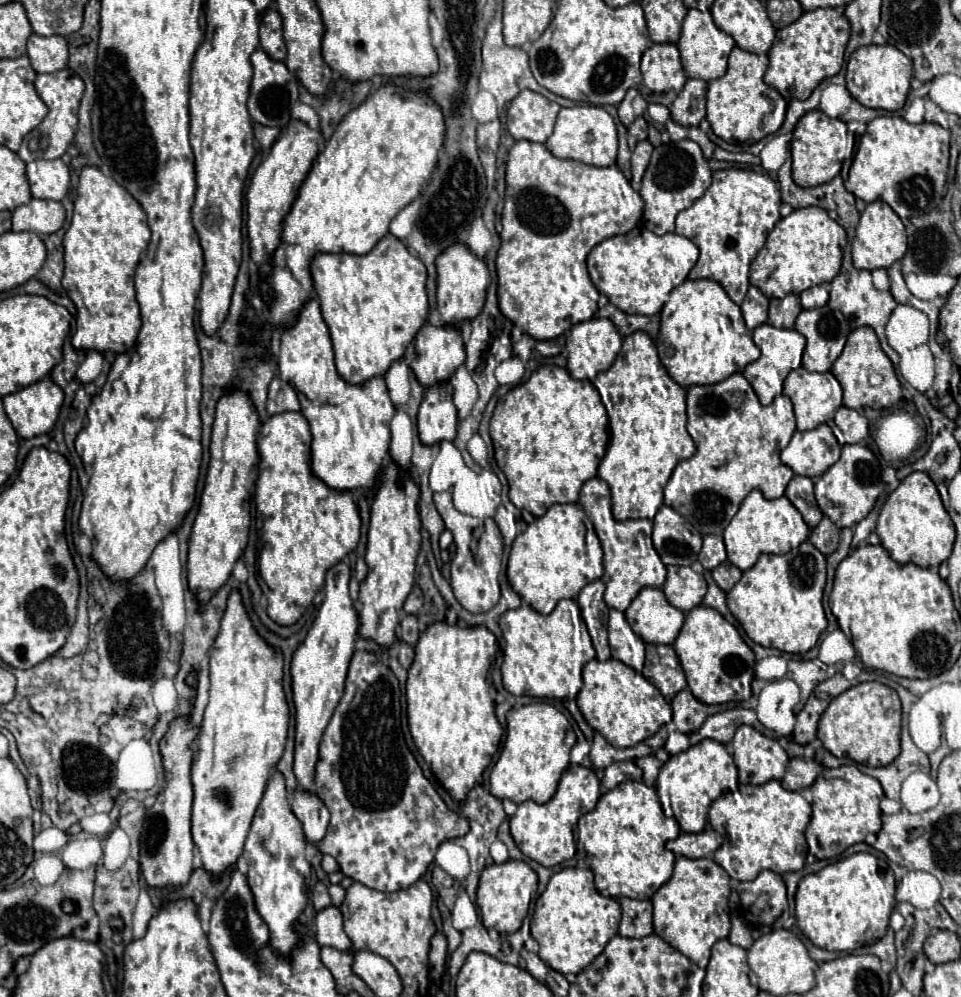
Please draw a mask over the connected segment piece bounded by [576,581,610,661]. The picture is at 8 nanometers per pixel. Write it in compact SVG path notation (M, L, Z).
M602 581L588 583L580 591L580 595L576 597L576 603L580 607L582 619L588 627L590 637L592 637L592 643L594 643L594 649L596 649L596 659L598 661L610 659L608 633L606 633L608 605L604 603L604 583Z

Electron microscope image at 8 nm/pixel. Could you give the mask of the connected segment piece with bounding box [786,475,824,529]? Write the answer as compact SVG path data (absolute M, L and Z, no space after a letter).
M794 475L786 487L786 497L802 513L802 517L810 529L814 529L820 523L820 519L824 517L814 499L814 483L810 477Z

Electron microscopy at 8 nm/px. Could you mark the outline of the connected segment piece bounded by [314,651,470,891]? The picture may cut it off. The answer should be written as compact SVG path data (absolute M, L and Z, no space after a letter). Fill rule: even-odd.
M370 651L354 653L350 661L344 695L334 709L334 717L330 719L320 743L314 793L330 811L328 833L318 849L332 855L346 877L376 891L400 891L410 887L410 883L416 883L432 865L440 843L462 837L470 829L466 819L458 817L444 805L406 747L400 727L398 679Z

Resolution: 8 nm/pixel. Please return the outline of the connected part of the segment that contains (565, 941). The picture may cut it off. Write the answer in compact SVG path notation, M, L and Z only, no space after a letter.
M562 869L548 881L546 891L538 897L530 933L538 941L538 957L560 971L562 975L580 973L588 967L606 947L606 943L618 933L620 903L612 897L604 897L594 887L594 875L590 869Z

